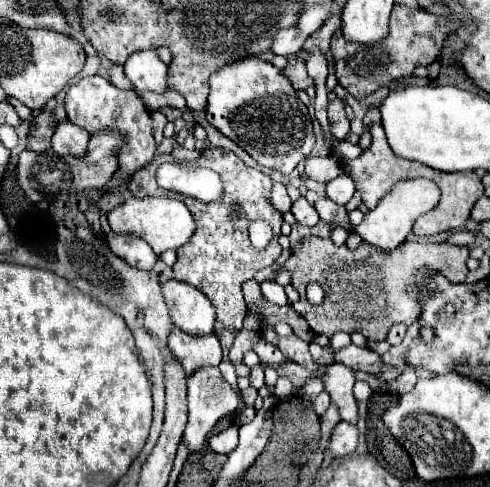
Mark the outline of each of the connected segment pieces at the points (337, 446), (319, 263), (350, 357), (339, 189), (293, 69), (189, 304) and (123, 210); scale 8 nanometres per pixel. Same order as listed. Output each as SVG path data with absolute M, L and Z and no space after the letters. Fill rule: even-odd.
M340 422L334 432L332 432L332 438L330 438L330 452L332 452L332 458L340 458L340 456L346 456L346 454L352 454L358 446L358 428L356 424L350 424L350 422Z
M308 236L304 238L290 258L278 268L278 272L292 272L292 286L300 294L300 302L294 302L294 310L302 314L316 334L332 336L336 332L360 332L370 340L384 340L390 326L402 322L410 326L418 314L418 298L424 294L412 288L412 272L420 266L438 270L450 282L464 282L468 276L466 268L468 248L452 244L420 244L404 242L402 246L386 252L378 246L362 242L360 248L350 250L344 244L336 246L330 238ZM316 282L324 290L324 302L314 306L306 298L306 286Z
M350 344L348 348L336 350L334 356L336 356L338 362L342 362L342 364L346 364L350 368L370 372L370 374L376 374L384 366L378 352L374 352L370 348L360 348L360 346L354 346L354 344Z
M340 174L338 178L334 178L334 180L330 180L330 182L326 184L326 194L328 194L328 198L330 198L332 202L336 202L336 204L346 204L346 202L352 198L354 192L356 192L354 182L352 182L352 178L346 176L346 174Z
M290 60L290 64L282 70L288 78L290 78L290 82L292 82L292 86L296 88L296 90L306 90L308 86L312 86L312 80L310 80L310 76L308 76L308 72L306 72L306 64L304 64L304 60Z
M174 278L160 284L160 288L174 324L188 330L188 334L212 334L216 310L202 292Z
M128 198L112 212L108 212L108 222L116 234L132 234L146 240L158 256L168 248L186 244L194 232L192 214L184 202L174 198Z

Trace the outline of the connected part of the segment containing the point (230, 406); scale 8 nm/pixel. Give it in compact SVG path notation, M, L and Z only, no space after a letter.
M204 366L188 376L188 424L184 430L184 442L190 452L198 452L206 446L206 434L212 432L216 422L230 412L236 412L240 404L238 392L222 378L218 368Z

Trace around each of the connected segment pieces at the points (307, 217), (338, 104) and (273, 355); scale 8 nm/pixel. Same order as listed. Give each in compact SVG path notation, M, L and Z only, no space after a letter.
M300 196L294 204L292 204L292 214L296 216L296 220L304 226L316 226L316 222L320 220L318 212L314 210L314 206L304 198Z
M334 98L330 102L330 106L328 106L328 120L330 120L330 132L338 140L344 140L346 134L350 132L350 122L348 122L346 112L344 112L344 100Z
M258 338L258 342L254 344L254 352L256 352L258 358L262 360L262 366L264 366L264 368L266 368L266 366L276 368L276 366L280 366L280 364L286 362L286 356L284 356L274 344L266 342L264 338Z

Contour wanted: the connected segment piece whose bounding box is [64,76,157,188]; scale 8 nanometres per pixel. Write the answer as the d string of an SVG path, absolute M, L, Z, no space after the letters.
M88 76L68 88L66 98L64 98L64 108L66 108L68 120L72 124L84 128L92 136L100 134L102 130L104 132L114 130L124 136L124 144L114 150L114 154L118 158L116 178L120 180L122 188L128 188L130 178L154 160L157 144L152 136L150 112L146 110L142 98L134 90L120 90L102 76Z

